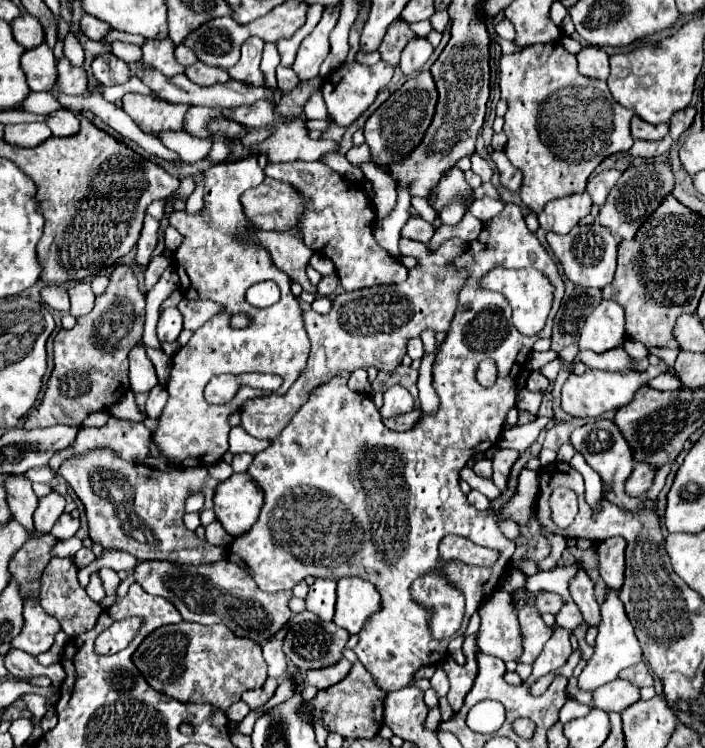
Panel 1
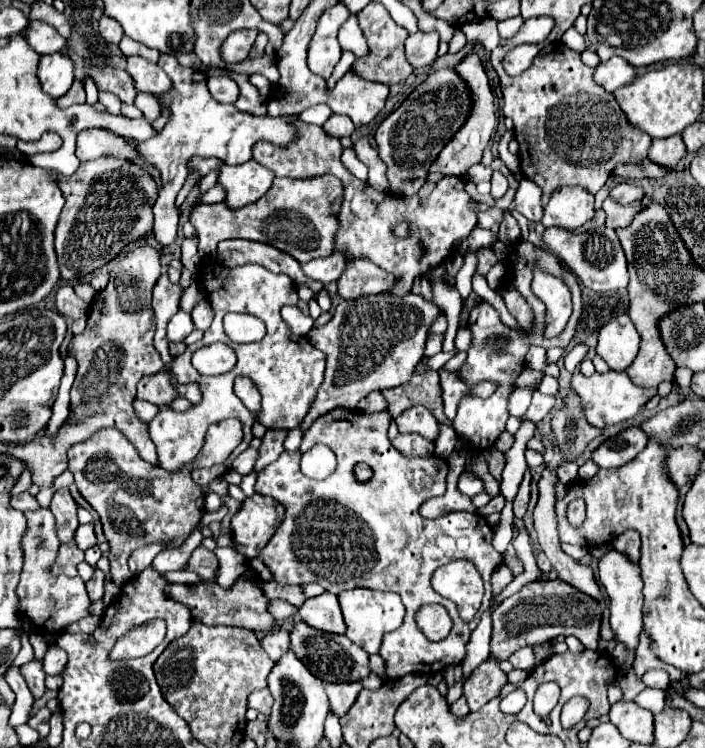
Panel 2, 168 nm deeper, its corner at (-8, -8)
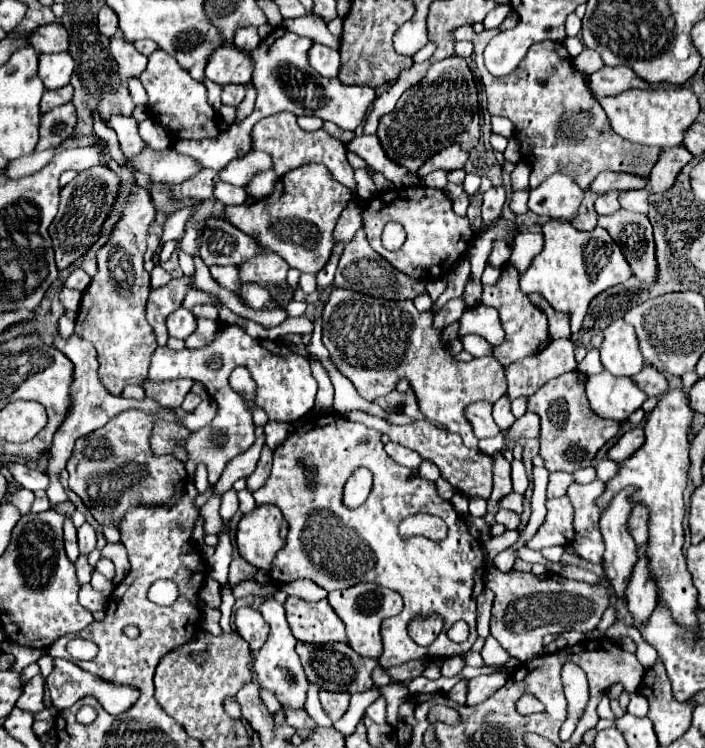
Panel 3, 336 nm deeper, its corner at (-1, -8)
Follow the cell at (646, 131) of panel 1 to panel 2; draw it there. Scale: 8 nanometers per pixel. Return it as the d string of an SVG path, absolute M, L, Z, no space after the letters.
M672 135L670 139L652 139L648 159L652 159L658 165L664 165L668 169L674 169L678 161L684 157L686 147L682 143L680 135Z

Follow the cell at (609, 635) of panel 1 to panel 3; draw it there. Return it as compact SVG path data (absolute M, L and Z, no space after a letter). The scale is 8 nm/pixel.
M625 487L625 491L619 491L611 503L605 507L605 511L601 513L601 533L605 539L605 557L603 557L603 571L605 571L605 579L611 585L615 597L623 597L625 595L625 587L627 587L627 577L637 561L637 545L631 539L631 533L627 531L627 519L631 515L633 503L631 503L631 495L635 493L635 487Z

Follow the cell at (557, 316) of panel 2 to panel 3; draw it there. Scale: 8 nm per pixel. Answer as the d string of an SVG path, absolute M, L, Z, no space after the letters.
M547 221L543 225L545 247L533 259L519 285L523 293L541 293L557 312L567 313L573 327L581 327L587 307L601 291L625 283L633 273L619 245L601 227L593 231L577 231L569 221Z

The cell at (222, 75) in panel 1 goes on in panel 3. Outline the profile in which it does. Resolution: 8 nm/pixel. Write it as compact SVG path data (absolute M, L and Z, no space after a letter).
M225 85L221 99L223 99L223 105L237 107L245 99L245 87L243 85Z

